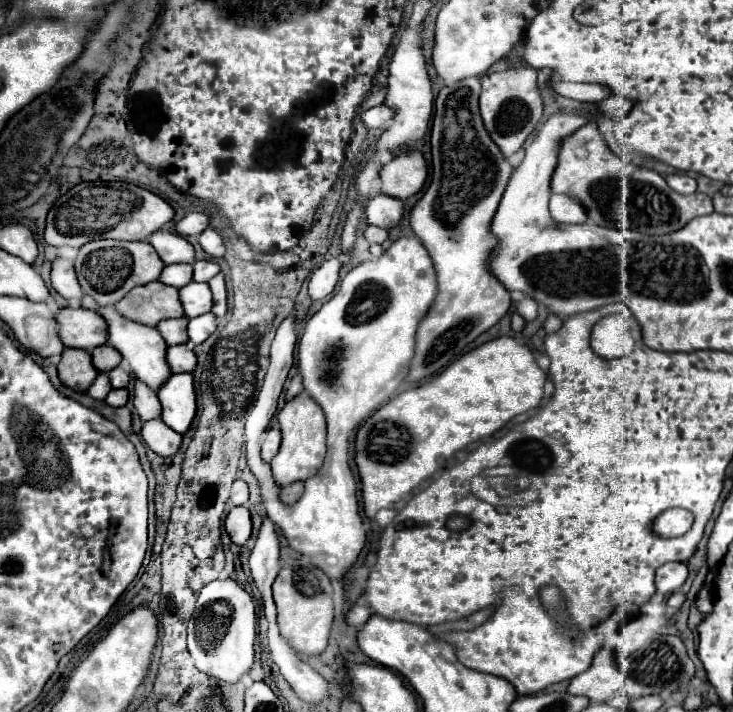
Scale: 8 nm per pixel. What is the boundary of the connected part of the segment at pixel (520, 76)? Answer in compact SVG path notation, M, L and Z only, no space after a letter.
M509 69L503 73L489 73L481 77L481 117L491 139L499 145L505 157L517 153L543 117L543 99L537 87L537 69Z

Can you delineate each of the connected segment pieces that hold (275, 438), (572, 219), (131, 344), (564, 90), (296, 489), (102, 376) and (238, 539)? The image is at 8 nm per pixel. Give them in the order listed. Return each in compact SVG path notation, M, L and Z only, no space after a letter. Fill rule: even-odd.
M277 427L267 429L265 439L263 439L263 445L261 445L261 459L263 459L265 463L269 463L269 461L277 455L279 445L281 445L281 431L279 431Z
M551 195L549 210L556 223L585 223L585 209L569 195Z
M83 295L83 307L85 309L93 309L97 313L101 313L109 325L109 339L107 343L111 347L115 347L129 363L131 371L135 373L135 377L139 381L145 381L145 385L149 385L153 391L161 389L163 381L167 381L167 377L171 377L171 369L169 369L169 363L165 363L165 349L169 345L165 345L165 339L161 337L161 333L157 333L157 329L151 329L147 325L141 325L141 323L135 323L135 321L127 321L123 315L119 315L115 309L111 307L99 307L93 297L89 295Z
M551 83L553 91L563 97L577 99L577 101L603 101L611 95L611 89L605 85L579 85L579 83Z
M293 483L293 485L287 485L287 487L281 489L279 499L285 505L295 505L301 499L301 493L303 493L303 483Z
M99 373L99 375L97 375L97 379L93 381L93 385L89 387L89 391L87 391L87 393L89 393L93 399L103 401L111 389L113 389L113 387L109 385L109 377L107 377L107 373Z
M231 507L227 521L225 521L225 529L231 537L231 541L235 545L243 545L249 537L251 537L251 517L249 517L249 509L243 507Z

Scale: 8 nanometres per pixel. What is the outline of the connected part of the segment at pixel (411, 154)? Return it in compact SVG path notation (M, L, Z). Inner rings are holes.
M419 149L405 151L385 163L379 177L383 179L381 191L385 195L407 199L423 189L427 181L427 161Z

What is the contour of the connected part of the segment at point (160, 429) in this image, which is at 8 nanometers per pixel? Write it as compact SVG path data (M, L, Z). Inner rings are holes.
M161 419L143 423L141 437L149 445L149 449L161 457L173 457L173 453L179 453L181 439L183 439L179 433L169 429Z

